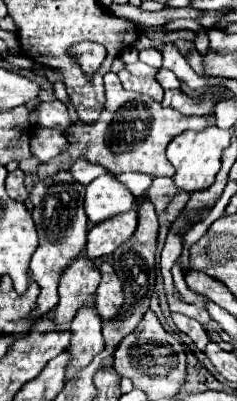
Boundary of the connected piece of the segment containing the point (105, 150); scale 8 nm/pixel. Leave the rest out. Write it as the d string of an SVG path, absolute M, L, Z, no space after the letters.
M109 73L105 77L105 107L103 113L99 117L97 123L79 123L75 109L67 97L65 85L63 83L55 83L53 85L53 93L59 101L63 101L69 109L69 117L71 117L71 127L65 131L65 137L69 141L67 151L61 157L55 157L47 163L41 163L35 171L35 175L39 177L39 181L43 181L45 177L51 177L53 173L59 173L63 169L69 169L71 163L79 157L95 163L95 165L103 165L109 173L119 175L125 171L139 171L139 173L147 173L147 175L167 175L173 177L175 169L173 165L167 161L165 157L165 147L169 145L169 141L173 137L177 137L179 133L191 129L191 131L201 131L207 129L211 125L215 125L215 117L213 115L183 115L175 109L165 109L161 107L161 103L157 103L155 99L143 95L143 93L135 93L135 91L125 91L119 85L119 77Z

